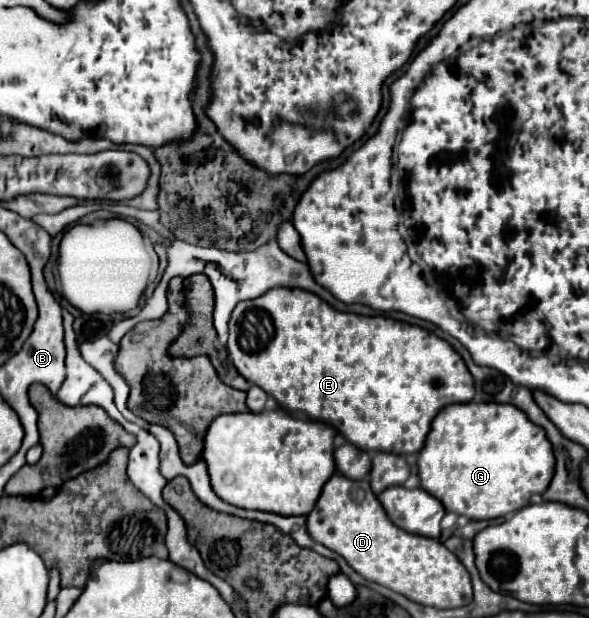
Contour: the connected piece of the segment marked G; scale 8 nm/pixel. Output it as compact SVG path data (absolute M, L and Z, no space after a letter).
M450 404L432 420L426 444L418 452L418 476L420 488L436 496L444 504L446 512L462 514L472 520L490 520L516 512L530 504L532 494L546 492L550 476L554 476L554 454L544 428L530 424L528 416L512 404Z

